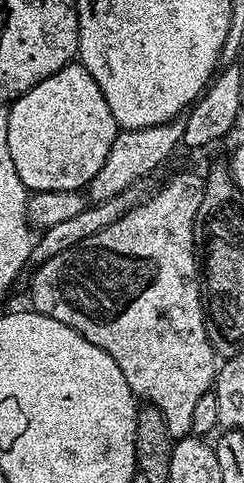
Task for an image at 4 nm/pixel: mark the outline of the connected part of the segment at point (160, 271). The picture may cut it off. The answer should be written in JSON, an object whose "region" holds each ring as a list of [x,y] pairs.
{"region":[[[177,172],[150,200],[142,199],[136,208],[133,208],[123,218],[111,222],[99,234],[91,234],[91,238],[83,238],[71,250],[63,250],[55,254],[47,262],[36,265],[32,270],[33,281],[29,284],[29,296],[33,299],[32,311],[41,312],[47,318],[55,318],[55,322],[63,322],[71,330],[75,330],[87,342],[99,346],[123,370],[123,378],[127,378],[127,386],[131,386],[134,396],[140,398],[146,405],[155,407],[163,416],[163,422],[167,424],[167,430],[175,438],[184,438],[192,433],[191,414],[195,414],[195,406],[199,398],[203,398],[205,392],[214,387],[219,357],[214,352],[211,342],[207,338],[205,329],[205,306],[203,303],[203,268],[199,263],[199,241],[195,235],[197,224],[197,211],[203,202],[203,190],[205,189],[204,179],[193,172]]]}

